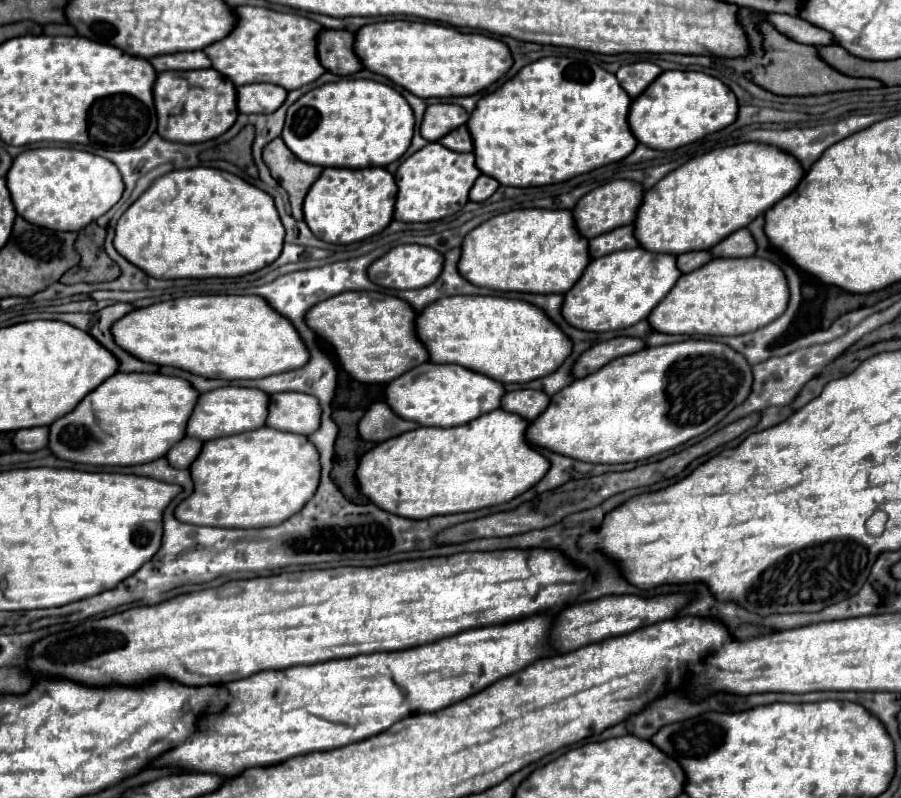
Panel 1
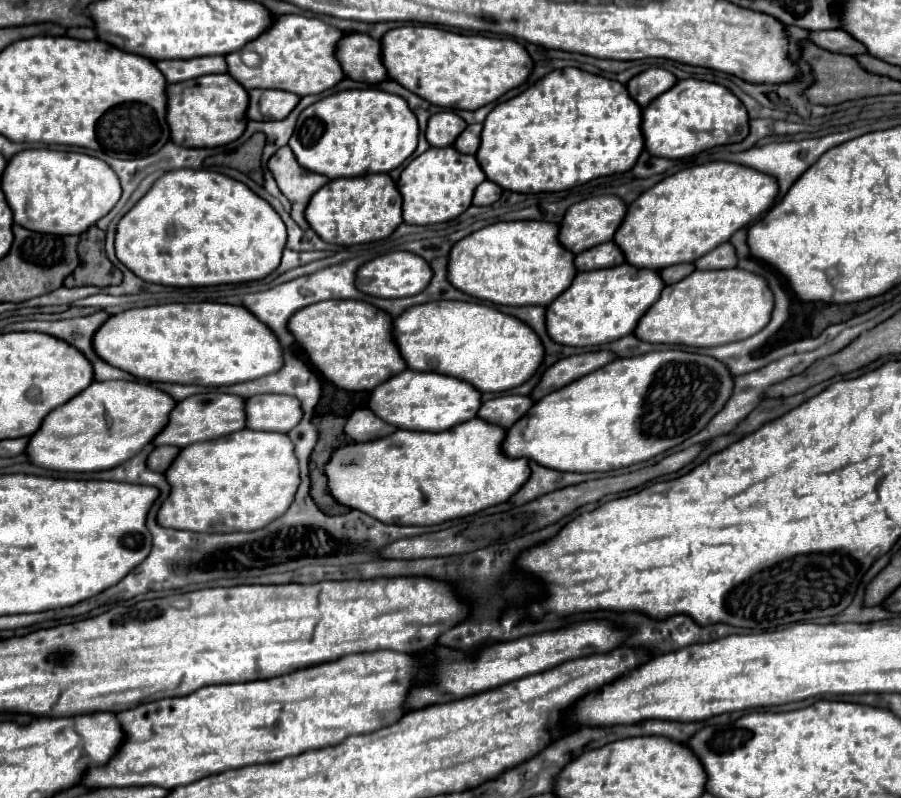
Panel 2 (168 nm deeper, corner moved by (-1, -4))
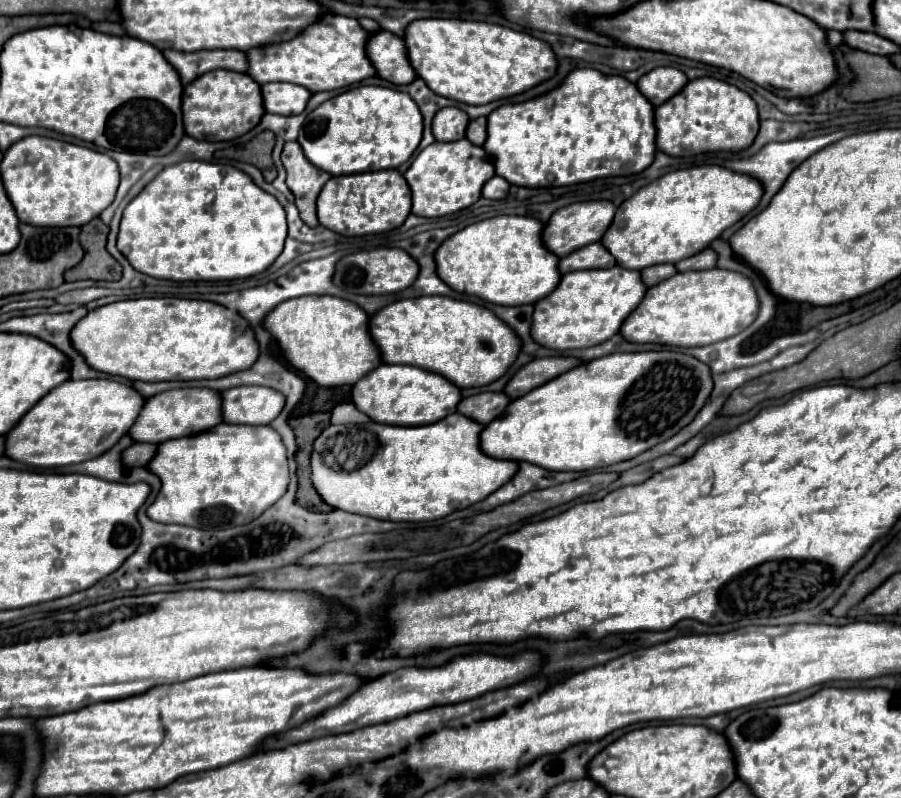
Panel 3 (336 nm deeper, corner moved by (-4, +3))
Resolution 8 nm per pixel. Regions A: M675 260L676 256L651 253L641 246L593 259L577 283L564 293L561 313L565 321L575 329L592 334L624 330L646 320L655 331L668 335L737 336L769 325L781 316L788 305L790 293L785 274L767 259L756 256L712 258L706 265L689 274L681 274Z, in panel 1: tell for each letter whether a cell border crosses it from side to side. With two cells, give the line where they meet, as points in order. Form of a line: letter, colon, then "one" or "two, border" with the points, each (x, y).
A: two, border (682, 274), (650, 311), (646, 319)

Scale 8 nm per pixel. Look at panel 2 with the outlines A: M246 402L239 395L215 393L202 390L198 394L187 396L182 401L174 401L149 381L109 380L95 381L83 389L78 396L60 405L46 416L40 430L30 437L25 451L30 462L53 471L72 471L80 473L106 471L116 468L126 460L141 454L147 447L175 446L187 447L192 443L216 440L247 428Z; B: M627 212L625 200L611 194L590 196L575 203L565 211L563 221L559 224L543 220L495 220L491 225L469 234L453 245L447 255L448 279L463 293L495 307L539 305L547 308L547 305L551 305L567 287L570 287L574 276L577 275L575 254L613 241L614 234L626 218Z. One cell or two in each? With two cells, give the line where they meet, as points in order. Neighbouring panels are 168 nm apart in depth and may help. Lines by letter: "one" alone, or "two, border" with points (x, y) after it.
A: two, border (177, 402), (170, 410), (161, 430), (151, 440), (152, 446)
B: two, border (559, 224), (557, 238), (566, 248), (575, 253)

